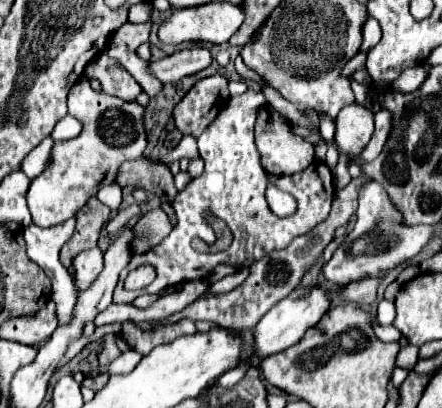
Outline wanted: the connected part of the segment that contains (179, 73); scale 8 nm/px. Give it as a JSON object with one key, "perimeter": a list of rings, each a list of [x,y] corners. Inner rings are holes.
{"perimeter":[[[191,47],[191,49],[183,49],[177,51],[161,61],[153,61],[151,63],[151,71],[155,73],[155,77],[163,83],[171,83],[171,81],[179,81],[185,75],[193,75],[205,67],[209,67],[213,61],[209,49],[205,47]]]}

